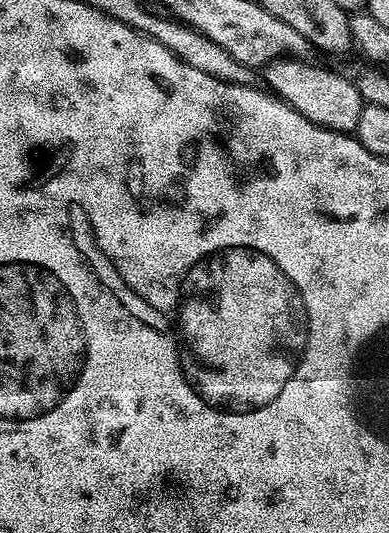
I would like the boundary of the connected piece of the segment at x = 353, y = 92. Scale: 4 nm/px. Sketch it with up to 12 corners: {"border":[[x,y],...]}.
{"border":[[282,57],[264,86],[307,121],[356,132],[363,100],[337,71]]}

